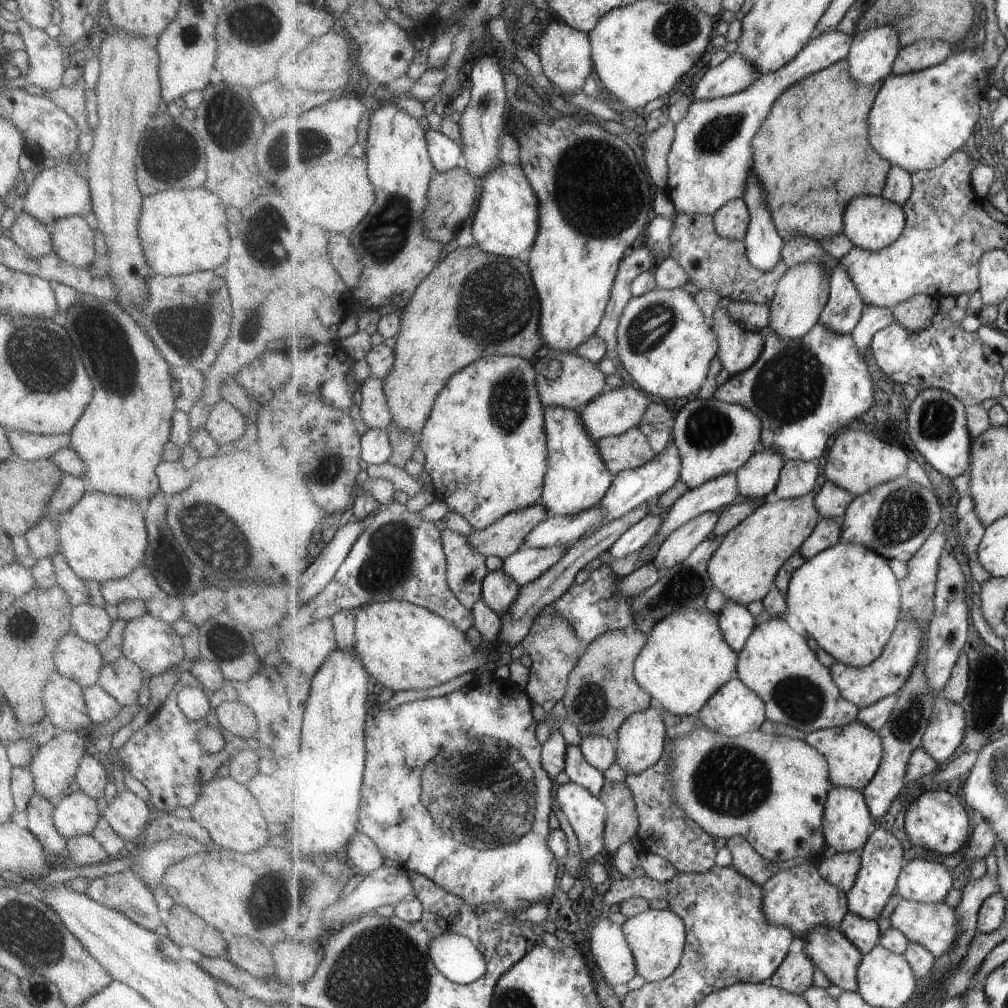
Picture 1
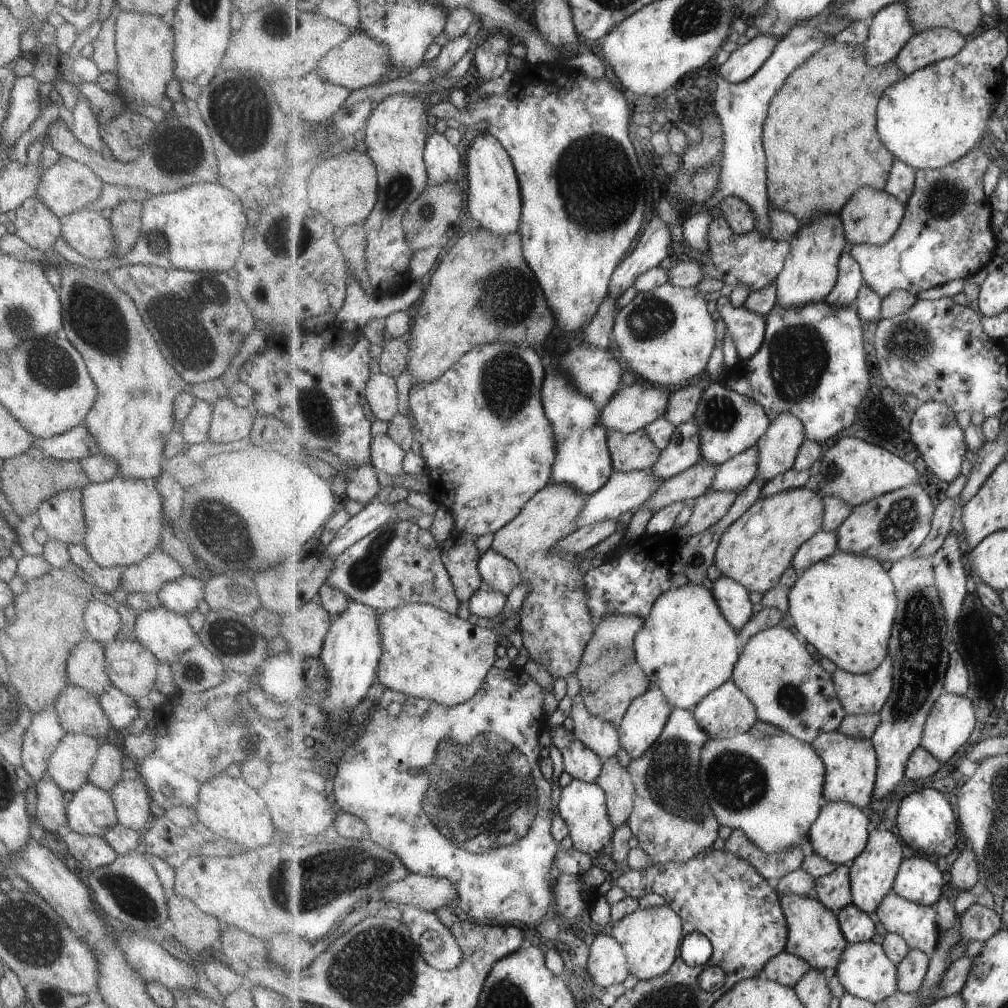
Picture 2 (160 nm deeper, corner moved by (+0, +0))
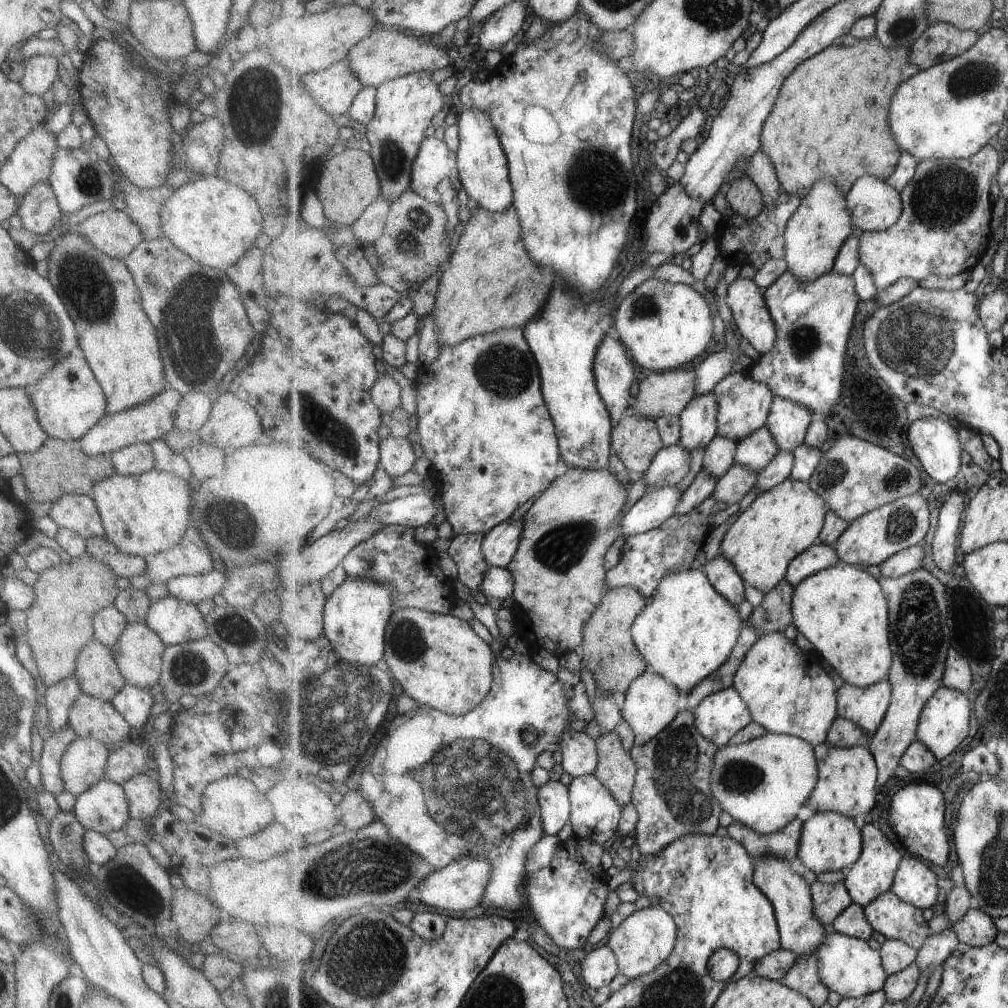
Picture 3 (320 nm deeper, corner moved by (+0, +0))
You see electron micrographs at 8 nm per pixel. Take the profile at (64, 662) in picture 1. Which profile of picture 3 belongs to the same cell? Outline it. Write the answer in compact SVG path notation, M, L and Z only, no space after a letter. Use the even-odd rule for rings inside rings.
M91 639L78 652L74 662L73 676L81 692L107 702L126 684L117 670L110 647Z

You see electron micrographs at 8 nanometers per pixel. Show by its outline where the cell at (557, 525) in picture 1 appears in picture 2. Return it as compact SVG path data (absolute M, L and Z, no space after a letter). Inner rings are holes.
M653 467L628 473L615 470L611 475L610 482L589 499L587 506L580 512L576 525L578 528L589 526L599 521L619 518L623 512L633 512L645 504L654 494L657 494L657 491L665 483L666 480L658 477Z

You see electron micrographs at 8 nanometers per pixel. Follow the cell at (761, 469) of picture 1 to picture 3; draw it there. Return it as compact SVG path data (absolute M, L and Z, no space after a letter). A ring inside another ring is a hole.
M777 397L766 425L777 439L781 451L794 451L806 442L806 434L814 418L815 413L807 405Z

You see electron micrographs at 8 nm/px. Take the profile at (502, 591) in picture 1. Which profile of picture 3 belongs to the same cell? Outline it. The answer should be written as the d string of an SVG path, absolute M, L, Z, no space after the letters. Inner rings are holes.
M522 516L503 521L485 535L482 549L491 566L508 568L525 531L526 518Z

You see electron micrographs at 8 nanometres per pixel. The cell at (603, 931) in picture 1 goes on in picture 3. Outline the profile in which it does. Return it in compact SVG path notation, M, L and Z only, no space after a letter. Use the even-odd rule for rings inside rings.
M609 945L597 947L581 962L581 976L594 992L609 986L619 972L618 958Z

